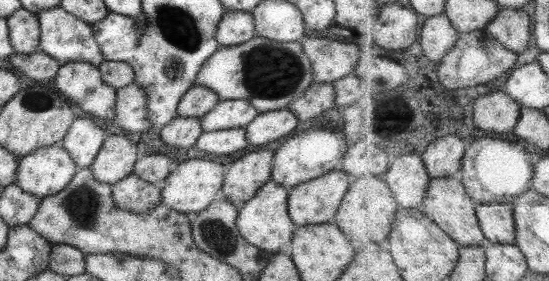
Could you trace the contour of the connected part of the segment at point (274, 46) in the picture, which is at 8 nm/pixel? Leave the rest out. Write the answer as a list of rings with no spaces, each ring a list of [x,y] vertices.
[[[254,36],[242,44],[215,50],[200,65],[193,85],[210,89],[218,101],[242,100],[248,102],[257,113],[266,113],[287,109],[287,105],[302,97],[312,83],[311,65],[299,42],[276,42]]]

